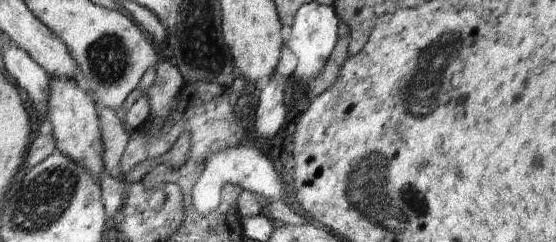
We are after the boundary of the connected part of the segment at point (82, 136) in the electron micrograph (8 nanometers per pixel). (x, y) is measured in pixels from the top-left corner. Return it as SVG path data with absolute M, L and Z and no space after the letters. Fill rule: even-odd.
M49 77L49 114L46 119L53 126L56 149L72 158L73 162L82 164L101 184L101 174L105 170L99 115L93 96L79 79L61 80Z

